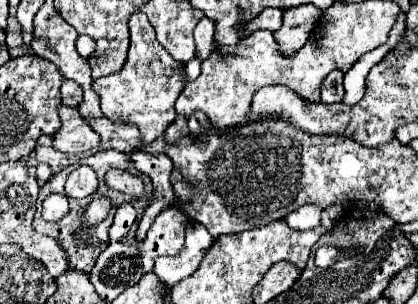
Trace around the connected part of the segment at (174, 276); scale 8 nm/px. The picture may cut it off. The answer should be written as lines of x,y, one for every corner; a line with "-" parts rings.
188,222
186,224
186,242
182,252
176,256
162,256
158,258
154,266
154,274
164,282
166,286
174,286
176,282
184,280
186,276
194,274
198,264
202,262
204,254
210,250
214,238
208,234
208,230
200,222

